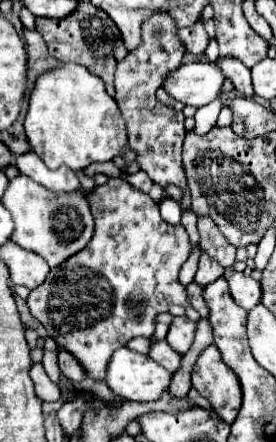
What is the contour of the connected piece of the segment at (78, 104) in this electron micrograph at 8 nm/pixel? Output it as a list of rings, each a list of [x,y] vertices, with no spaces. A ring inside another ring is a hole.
[[[62,63],[36,81],[24,127],[32,151],[48,169],[66,165],[72,171],[80,171],[90,163],[112,161],[128,143],[126,121],[122,119],[116,101],[106,93],[102,79],[94,77],[88,69],[82,69],[82,65],[70,63]]]

